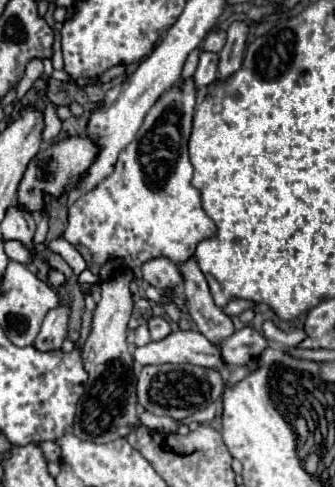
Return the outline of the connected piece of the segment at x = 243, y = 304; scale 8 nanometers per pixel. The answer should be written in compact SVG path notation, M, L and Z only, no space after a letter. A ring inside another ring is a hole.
M231 300L231 302L223 308L223 312L227 312L229 316L237 316L237 314L241 314L241 312L247 310L247 308L253 308L253 302L249 302L249 300Z

